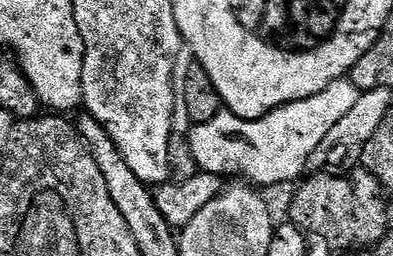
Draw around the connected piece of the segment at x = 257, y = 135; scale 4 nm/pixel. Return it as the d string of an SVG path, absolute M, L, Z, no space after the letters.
M344 78L330 83L321 94L274 108L261 119L245 120L232 112L220 110L208 124L191 129L191 156L202 171L214 172L216 176L239 174L238 177L256 185L271 184L275 178L284 181L286 176L298 181L308 166L303 163L303 156L291 156L291 160L287 160L287 152L309 152L312 155L331 128L355 106L359 95L360 91L350 79Z

